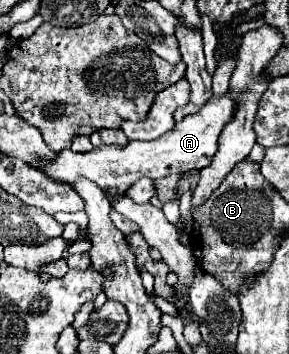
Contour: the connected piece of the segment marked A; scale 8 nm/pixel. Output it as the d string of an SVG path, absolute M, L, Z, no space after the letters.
M224 93L222 97L212 97L206 105L202 105L196 113L186 115L172 131L168 131L164 137L154 141L130 141L124 149L108 147L94 149L90 153L72 153L70 149L58 153L58 159L52 163L42 163L46 173L64 181L74 181L76 177L88 177L102 189L116 187L120 193L126 193L126 189L136 183L142 177L160 179L166 175L182 175L190 169L204 169L212 163L212 157L218 151L218 137L222 129L234 119L236 115L236 101L230 93Z

